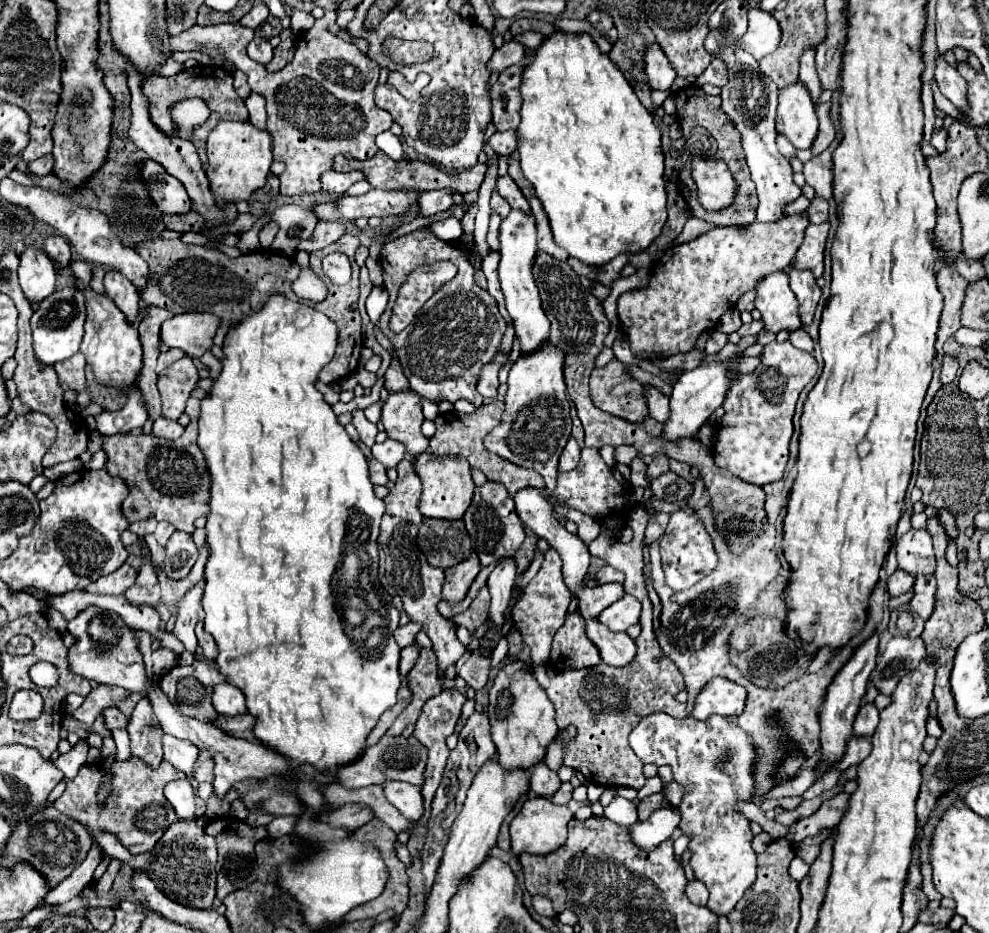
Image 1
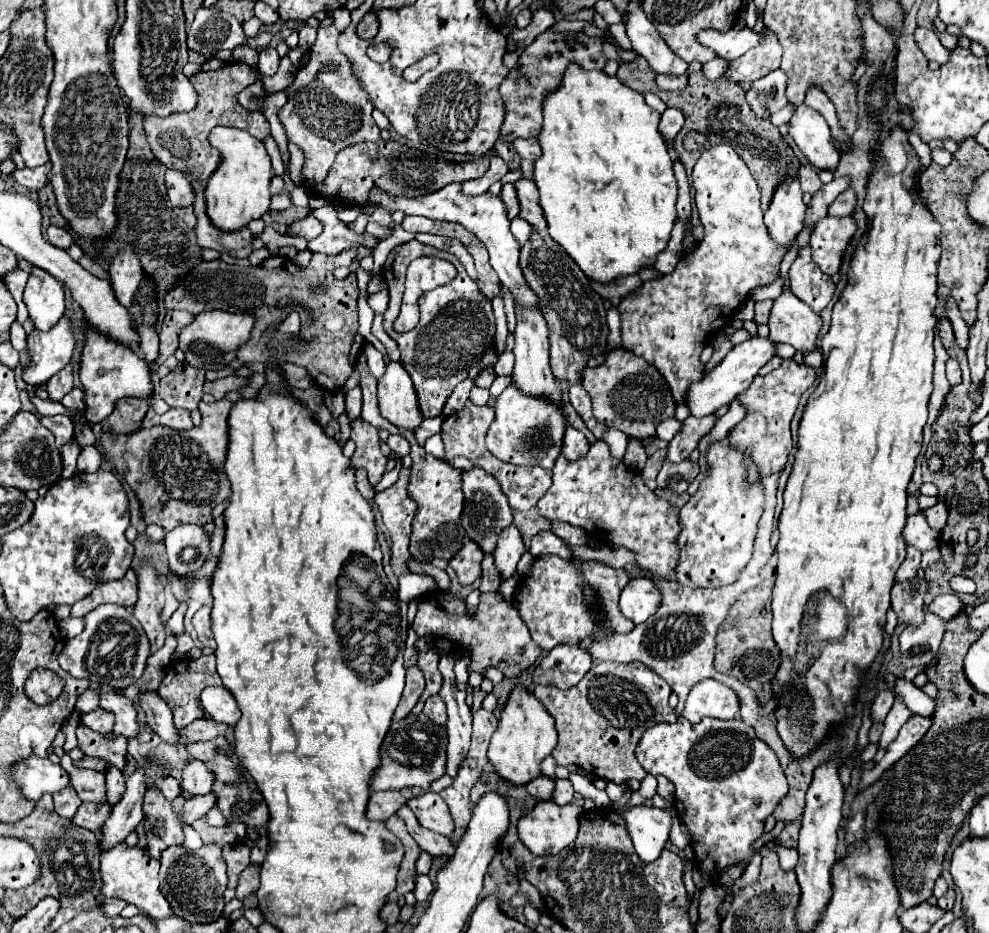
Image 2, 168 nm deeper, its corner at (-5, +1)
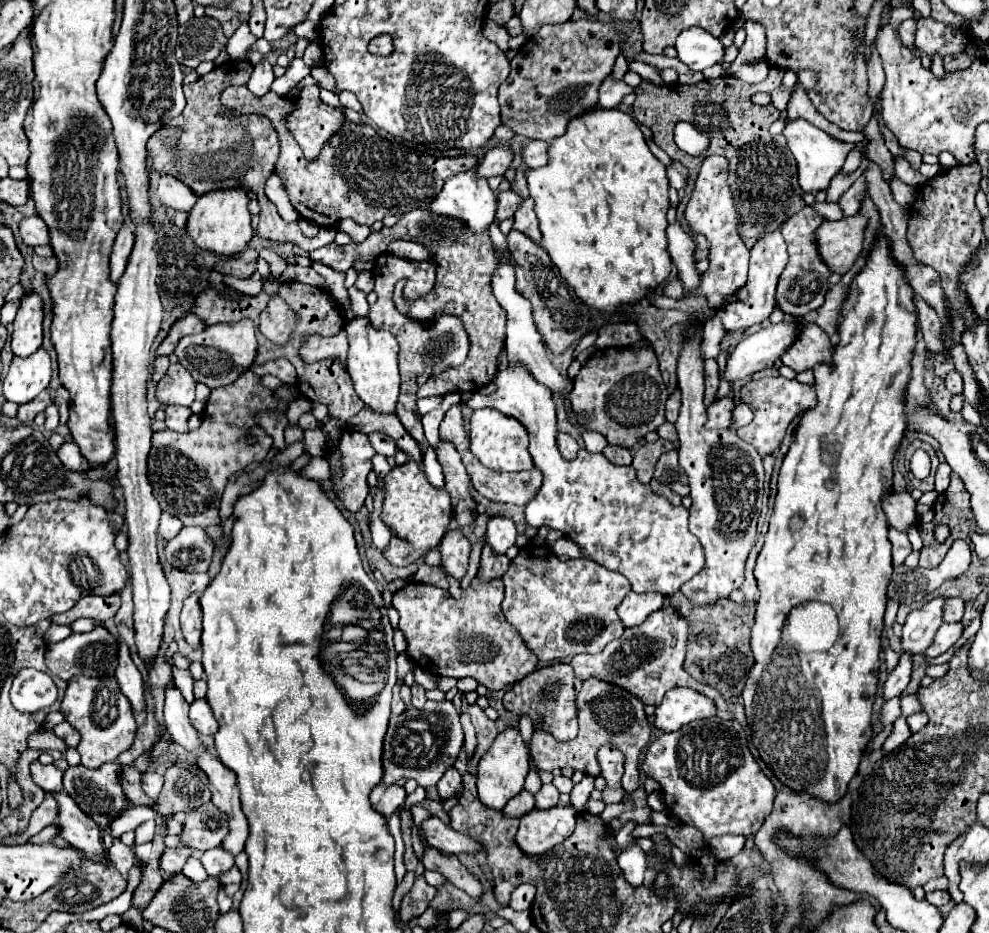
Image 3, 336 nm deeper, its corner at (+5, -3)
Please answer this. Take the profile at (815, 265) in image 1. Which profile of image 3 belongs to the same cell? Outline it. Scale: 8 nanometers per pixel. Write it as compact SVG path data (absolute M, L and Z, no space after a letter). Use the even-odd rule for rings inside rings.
M850 216L842 220L824 220L814 232L818 242L818 254L822 262L836 274L844 274L854 264L854 258L862 250L862 232L866 226L864 216Z

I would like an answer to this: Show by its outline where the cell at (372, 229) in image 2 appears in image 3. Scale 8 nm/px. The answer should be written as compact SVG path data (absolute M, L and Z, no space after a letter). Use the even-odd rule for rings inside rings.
M394 240L388 244L388 252L398 254L398 256L408 258L408 260L430 260L430 262L434 262L434 256L428 252L428 248L418 244L418 242L412 242L412 240Z

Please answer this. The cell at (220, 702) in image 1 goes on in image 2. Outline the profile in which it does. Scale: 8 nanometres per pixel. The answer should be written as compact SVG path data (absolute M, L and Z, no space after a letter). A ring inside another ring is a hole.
M220 686L220 688L204 688L200 694L204 710L210 714L212 720L234 726L240 718L240 710L236 708L236 700L232 700L232 694Z

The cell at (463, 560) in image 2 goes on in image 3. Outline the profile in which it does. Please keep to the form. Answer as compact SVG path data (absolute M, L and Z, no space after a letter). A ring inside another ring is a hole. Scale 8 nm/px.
M450 530L440 542L440 554L442 554L442 568L448 576L460 580L466 574L468 568L468 554L470 554L470 540L462 534L462 530Z

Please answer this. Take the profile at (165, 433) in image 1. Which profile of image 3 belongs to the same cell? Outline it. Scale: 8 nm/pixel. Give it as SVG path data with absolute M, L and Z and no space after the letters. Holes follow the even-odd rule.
M166 406L164 408L166 412L166 428L168 430L174 430L174 432L188 432L188 426L186 426L186 420L188 416L192 414L190 408L186 406Z

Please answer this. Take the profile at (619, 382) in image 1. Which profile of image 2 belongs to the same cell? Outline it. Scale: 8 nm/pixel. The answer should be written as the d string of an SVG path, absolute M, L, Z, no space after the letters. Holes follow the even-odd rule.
M616 348L606 354L606 360L596 368L584 368L584 390L592 400L592 414L604 426L614 426L628 438L656 436L656 426L676 412L676 402L664 376L626 348Z

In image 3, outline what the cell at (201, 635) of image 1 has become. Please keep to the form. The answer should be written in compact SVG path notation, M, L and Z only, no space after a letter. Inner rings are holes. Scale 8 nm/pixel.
M192 594L182 608L180 614L180 626L184 632L186 642L192 648L200 648L200 636L202 636L202 612L200 612L200 594Z

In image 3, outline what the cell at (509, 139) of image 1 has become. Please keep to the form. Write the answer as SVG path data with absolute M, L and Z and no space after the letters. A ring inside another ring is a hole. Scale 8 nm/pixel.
M532 140L528 146L524 146L522 150L522 160L528 168L540 168L548 162L548 142L542 140Z

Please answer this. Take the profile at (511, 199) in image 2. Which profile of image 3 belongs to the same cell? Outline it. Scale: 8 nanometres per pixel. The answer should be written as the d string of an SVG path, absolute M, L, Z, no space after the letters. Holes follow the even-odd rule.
M514 190L498 192L498 220L502 222L506 218L512 218L520 202L522 202L522 196L518 196Z

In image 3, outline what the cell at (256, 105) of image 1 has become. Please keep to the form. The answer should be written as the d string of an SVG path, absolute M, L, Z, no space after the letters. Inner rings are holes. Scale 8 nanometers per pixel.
M272 174L272 176L268 178L264 192L266 192L266 196L276 204L280 216L282 216L286 222L298 220L298 212L292 208L290 200L288 200L288 194L286 194L286 190L284 190L284 184L282 184L282 180L280 180L278 174Z

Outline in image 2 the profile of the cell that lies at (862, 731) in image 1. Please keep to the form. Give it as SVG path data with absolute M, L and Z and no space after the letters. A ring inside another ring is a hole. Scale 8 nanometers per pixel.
M880 690L874 704L872 704L872 720L884 720L888 710L892 708L894 702L894 692L892 690Z

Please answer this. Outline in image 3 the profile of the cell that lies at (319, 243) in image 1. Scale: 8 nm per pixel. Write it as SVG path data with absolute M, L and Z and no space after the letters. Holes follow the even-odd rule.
M416 208L410 210L408 214L402 214L398 218L398 222L390 228L382 228L378 232L370 232L370 236L360 242L360 244L350 244L350 246L338 246L338 244L328 244L320 250L310 252L312 260L318 260L330 268L342 270L346 272L354 260L366 260L372 262L376 250L386 250L388 242L392 240L414 240L424 244L430 254L436 258L436 266L438 266L438 278L434 284L434 290L428 292L426 298L414 300L414 302L406 302L403 297L403 288L406 280L400 280L395 285L393 292L393 301L401 314L412 316L416 320L428 322L432 320L436 314L440 312L448 312L448 314L456 314L462 318L462 322L466 324L466 332L470 334L470 352L468 358L464 360L464 364L460 364L458 368L450 368L438 376L430 376L430 380L426 384L422 384L418 388L418 398L424 396L432 396L432 394L448 394L448 392L476 392L482 386L486 386L488 382L492 382L496 370L498 370L498 354L504 348L504 324L506 324L506 312L504 308L494 300L492 288L490 288L490 276L494 272L496 260L492 254L492 244L490 238L486 234L482 236L474 236L462 222L452 220L452 218L444 218L444 216L436 216L430 214L424 208Z

